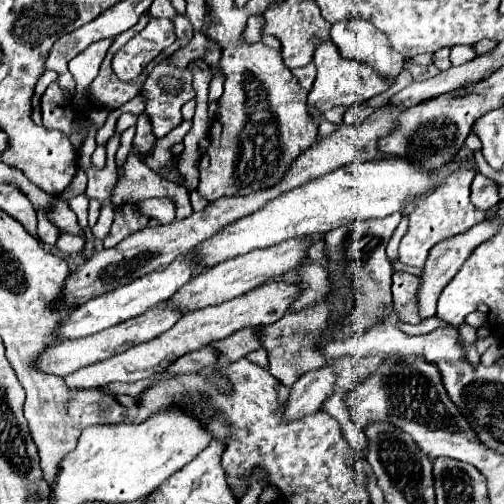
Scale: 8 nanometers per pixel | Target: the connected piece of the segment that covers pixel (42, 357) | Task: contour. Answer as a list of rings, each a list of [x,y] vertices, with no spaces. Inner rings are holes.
[[[163,304],[161,306],[155,306],[151,310],[147,310],[145,314],[141,314],[139,318],[131,318],[127,322],[121,322],[119,326],[113,326],[113,328],[107,328],[99,334],[93,334],[93,336],[87,336],[87,338],[77,338],[77,340],[71,340],[71,342],[55,342],[51,346],[47,346],[39,356],[37,360],[33,362],[33,366],[43,372],[43,374],[53,374],[53,376],[67,376],[83,366],[89,366],[91,362],[101,362],[103,358],[111,358],[135,344],[141,344],[141,342],[147,342],[151,338],[155,338],[157,334],[161,334],[163,330],[169,330],[183,314],[167,314],[167,310],[163,310]]]

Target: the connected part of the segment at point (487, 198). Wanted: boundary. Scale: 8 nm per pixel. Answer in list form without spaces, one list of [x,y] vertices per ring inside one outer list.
[[[479,174],[475,176],[473,184],[471,184],[471,202],[475,204],[475,208],[479,210],[489,210],[491,206],[495,206],[499,202],[499,188],[497,182]]]

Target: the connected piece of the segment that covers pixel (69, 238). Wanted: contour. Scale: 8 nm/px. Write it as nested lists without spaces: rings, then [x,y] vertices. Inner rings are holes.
[[[61,234],[57,240],[57,248],[61,252],[81,252],[85,248],[85,238],[83,236],[75,236],[75,234]]]

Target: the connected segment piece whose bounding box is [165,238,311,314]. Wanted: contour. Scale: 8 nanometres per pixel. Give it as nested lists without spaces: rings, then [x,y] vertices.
[[[293,238],[291,242],[281,242],[279,246],[271,246],[267,250],[253,250],[251,254],[243,254],[239,258],[231,258],[227,262],[221,262],[219,266],[193,276],[165,304],[169,308],[175,308],[175,310],[187,314],[193,310],[201,310],[207,306],[217,306],[227,300],[233,300],[237,296],[261,286],[269,278],[287,274],[289,270],[295,270],[295,266],[301,266],[305,262],[305,250],[309,248],[309,242],[311,242],[311,238],[299,238],[299,240]]]

